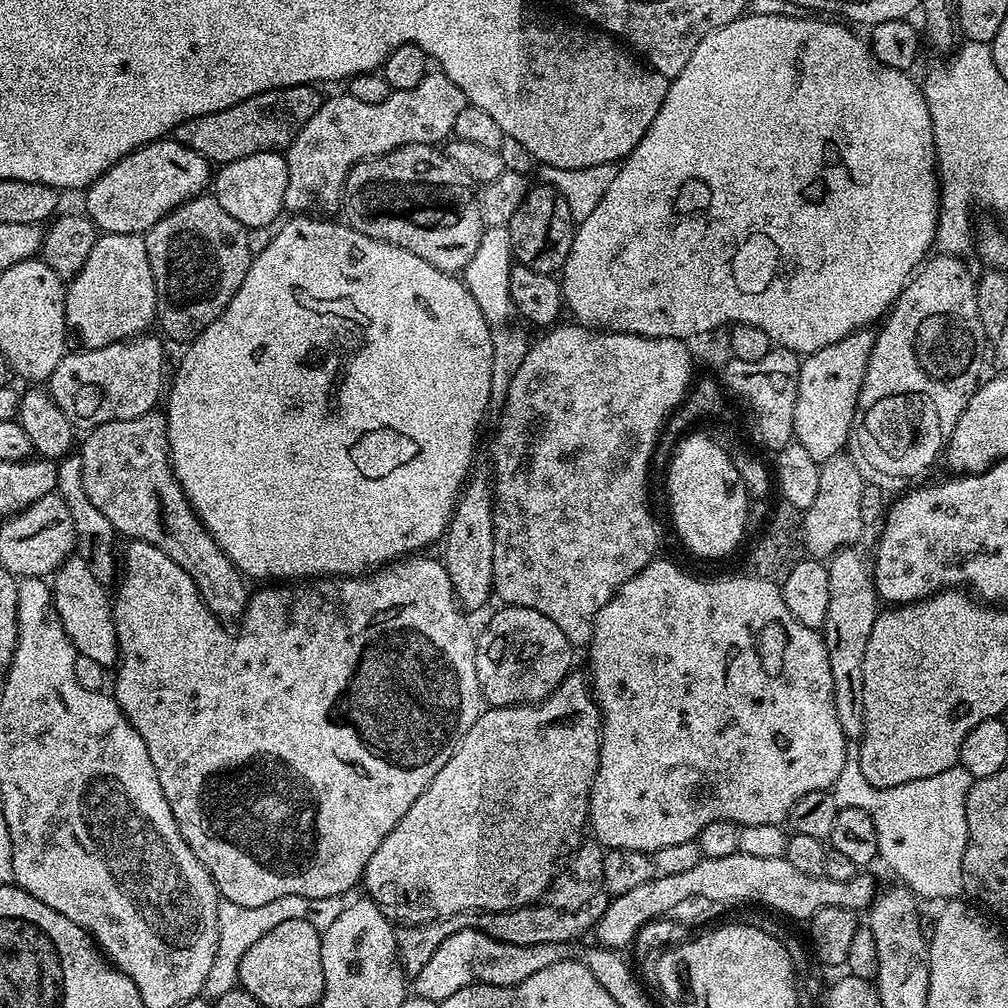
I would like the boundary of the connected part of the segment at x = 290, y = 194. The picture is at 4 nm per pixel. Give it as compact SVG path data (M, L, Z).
M429 70L422 82L410 90L392 90L382 102L360 102L358 98L343 94L332 96L323 101L319 110L298 130L298 134L286 149L288 161L288 181L284 206L292 214L324 214L327 208L341 203L344 194L344 183L349 170L360 160L369 160L372 156L381 156L404 144L439 145L452 136L452 127L458 114L466 106L462 90L446 78L446 74L439 70Z

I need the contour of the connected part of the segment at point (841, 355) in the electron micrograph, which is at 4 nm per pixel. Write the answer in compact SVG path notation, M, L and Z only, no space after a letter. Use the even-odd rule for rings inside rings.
M871 327L858 328L846 334L846 338L830 346L822 346L822 350L807 353L801 359L798 398L794 402L794 440L795 443L806 446L810 458L823 462L841 455L847 449L848 435L858 406L858 394L866 378L866 366L870 362L870 350L874 350L875 341L876 332Z

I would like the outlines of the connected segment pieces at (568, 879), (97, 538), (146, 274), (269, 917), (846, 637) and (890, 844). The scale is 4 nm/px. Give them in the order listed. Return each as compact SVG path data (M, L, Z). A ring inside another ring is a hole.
M585 839L571 857L567 871L552 881L552 886L544 893L542 902L535 906L513 908L511 912L501 912L498 918L485 919L488 921L482 924L483 931L494 939L517 946L563 940L579 941L582 938L580 936L587 932L589 935L600 921L600 913L607 908L610 899L610 894L604 889L602 874L604 853L605 849L595 839Z
M69 454L57 463L55 493L62 498L62 502L66 502L70 510L70 518L74 522L75 555L80 556L82 562L86 562L86 566L90 566L98 582L106 586L111 585L118 576L118 548L116 552L118 533L110 518L106 518L106 514L102 514L102 510L98 510L98 506L94 506L94 502L86 498L86 490L82 486L82 462L79 455Z
M107 234L97 235L94 246L79 272L67 281L64 293L64 320L69 333L81 340L84 348L101 348L118 344L141 335L144 328L156 319L156 287L150 270L150 258L146 254L143 235Z
M286 894L284 898L274 898L274 902L266 902L266 906L238 906L234 902L221 899L218 906L218 946L214 962L210 966L207 995L215 998L226 994L226 990L237 987L240 963L246 950L250 950L250 946L254 946L254 942L258 942L258 938L262 938L262 934L266 934L274 926L287 920L305 920L310 922L310 926L323 930L330 926L330 922L334 922L334 918L338 918L338 914L342 914L344 905L345 901L339 896L306 898L302 894Z
M849 546L847 548L841 548L840 551L835 552L827 561L828 573L830 574L830 607L826 609L826 622L822 629L822 635L824 638L824 645L828 651L828 657L830 658L830 674L834 678L834 710L838 710L838 723L842 725L842 734L849 742L859 741L860 737L864 735L864 727L866 726L866 709L862 703L862 662L866 658L866 642L870 642L870 630L874 630L874 622L878 615L878 597L876 594L876 584L872 580L872 569L867 559L863 560L862 557L856 553L855 547Z
M855 751L846 754L846 766L838 774L830 791L841 808L861 808L874 818L874 830L878 834L878 856L888 863L888 868L897 876L899 883L915 892L917 897L947 902L964 892L962 882L962 854L966 854L968 831L966 830L966 794L972 789L973 777L962 767L942 770L931 778L918 778L918 782L902 782L902 786L876 788L866 782L862 766Z

